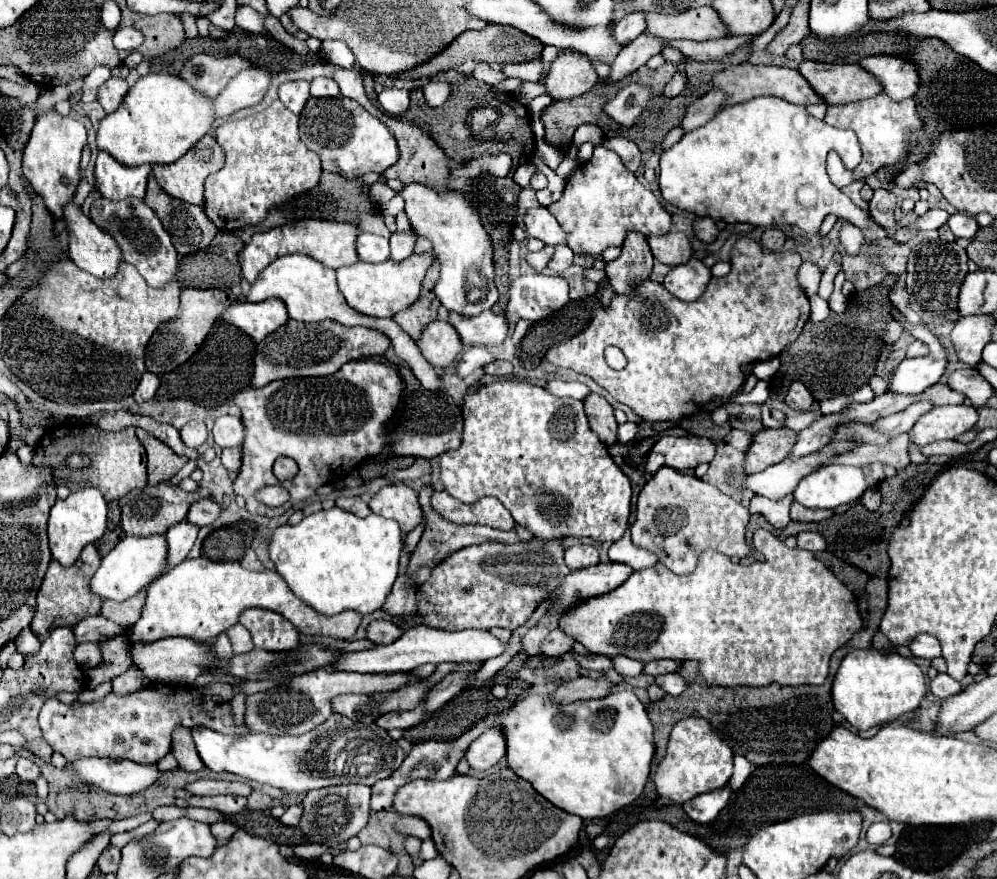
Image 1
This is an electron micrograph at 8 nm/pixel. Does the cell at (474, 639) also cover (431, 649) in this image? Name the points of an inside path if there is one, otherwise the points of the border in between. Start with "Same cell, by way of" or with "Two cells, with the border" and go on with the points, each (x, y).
Same cell, by way of (452, 645)

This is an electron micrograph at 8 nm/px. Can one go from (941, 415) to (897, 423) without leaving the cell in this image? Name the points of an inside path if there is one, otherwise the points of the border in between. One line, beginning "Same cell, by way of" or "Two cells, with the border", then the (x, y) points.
Two cells, with the border (908, 433), (918, 421), (918, 418), (931, 412), (935, 406)

